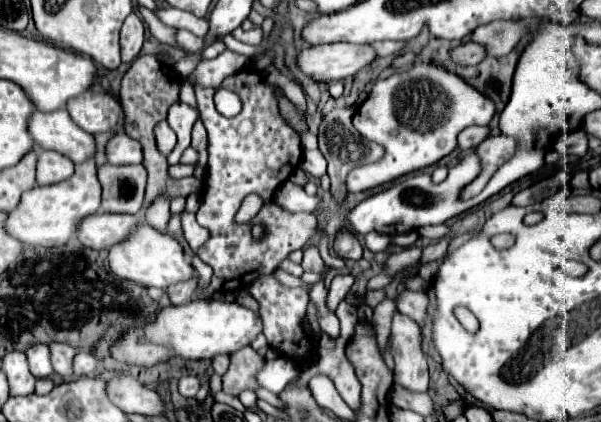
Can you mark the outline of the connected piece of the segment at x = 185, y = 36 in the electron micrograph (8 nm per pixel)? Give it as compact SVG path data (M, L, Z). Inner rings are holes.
M181 29L181 31L177 33L177 41L179 41L187 51L201 51L203 45L205 45L205 39L203 39L203 37L197 37L197 35L193 35L191 31L185 31L185 29Z

